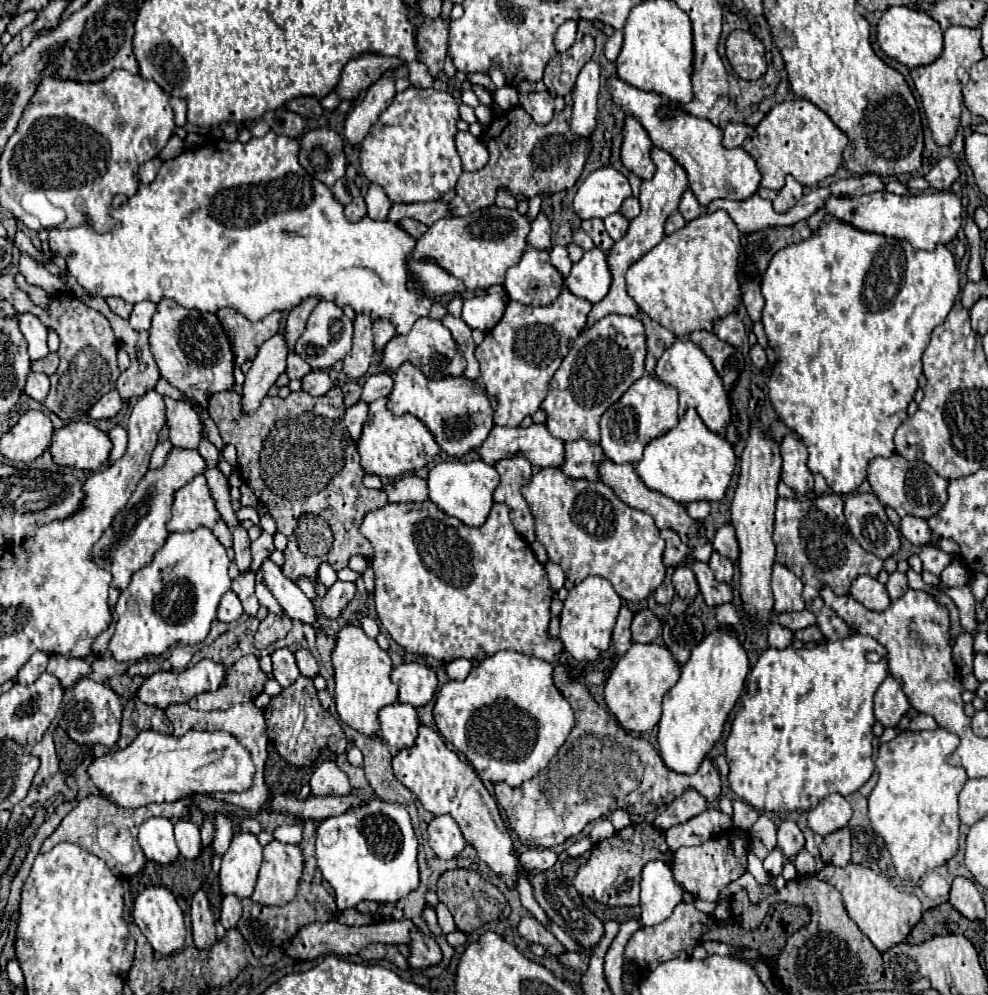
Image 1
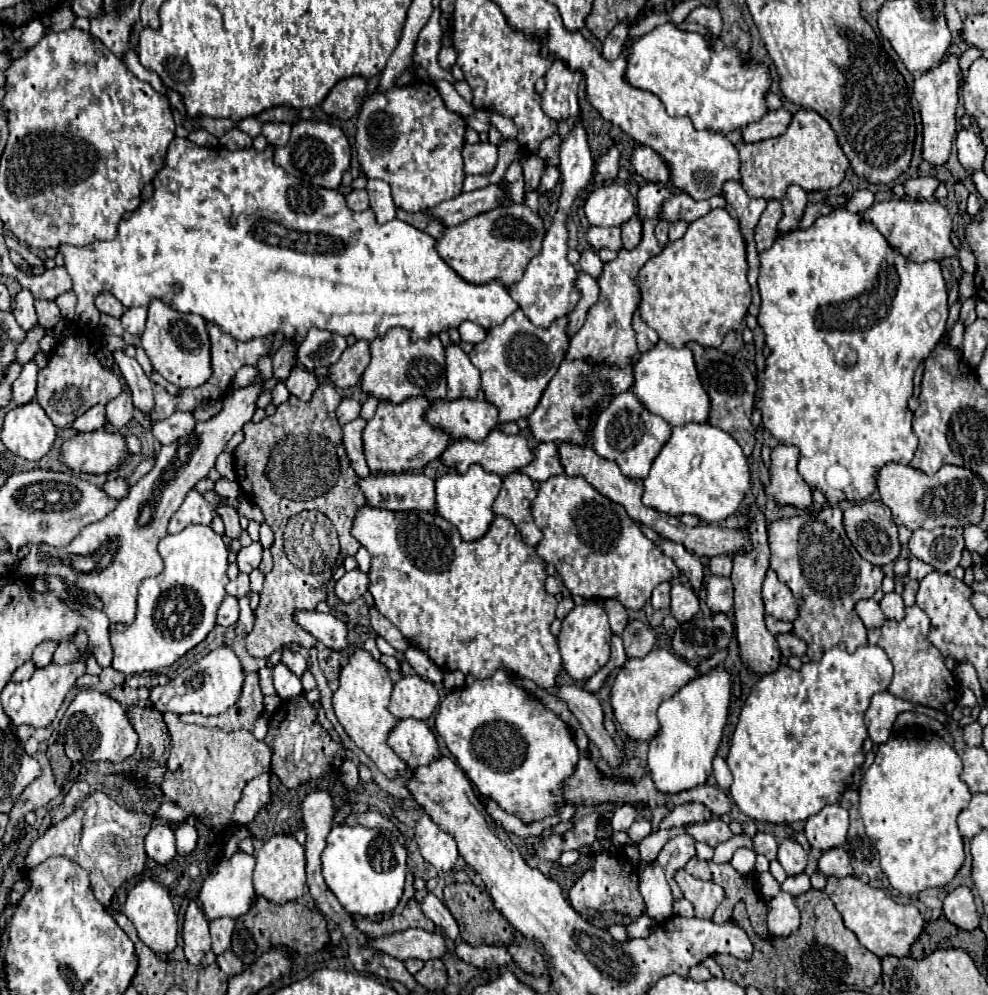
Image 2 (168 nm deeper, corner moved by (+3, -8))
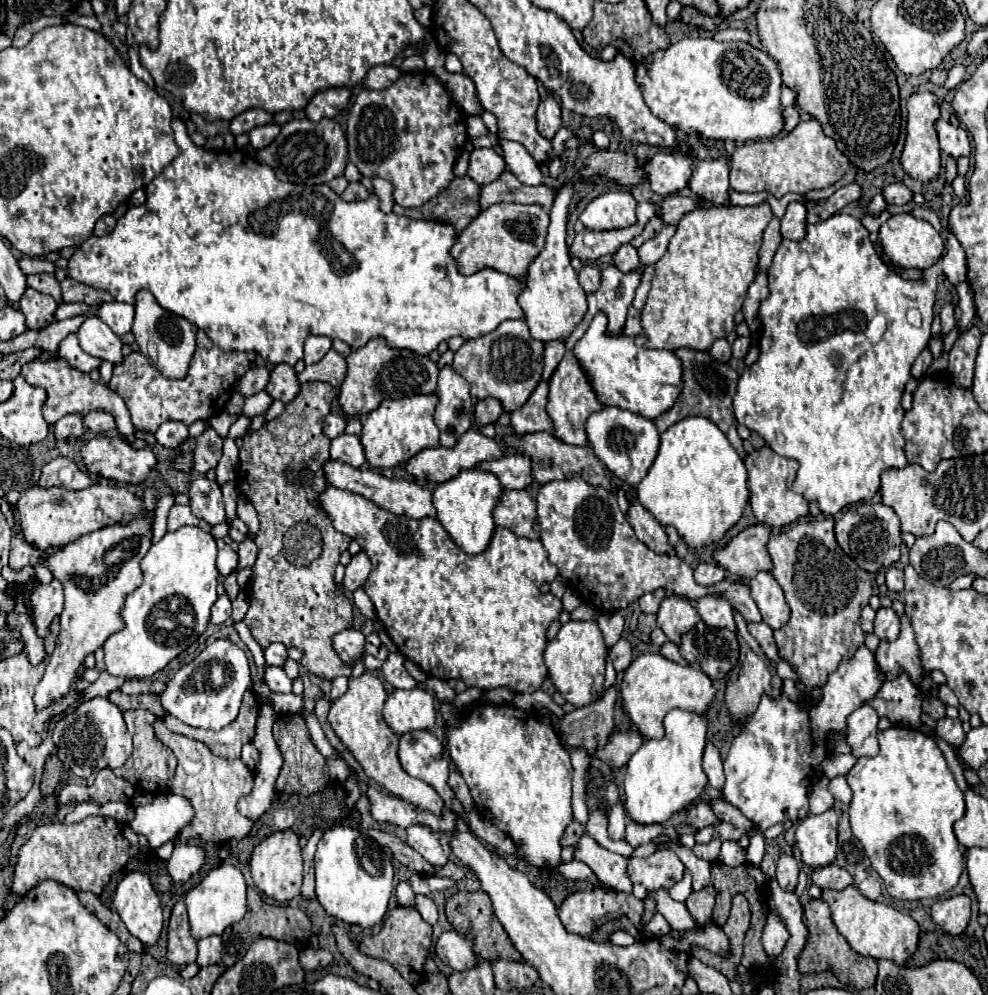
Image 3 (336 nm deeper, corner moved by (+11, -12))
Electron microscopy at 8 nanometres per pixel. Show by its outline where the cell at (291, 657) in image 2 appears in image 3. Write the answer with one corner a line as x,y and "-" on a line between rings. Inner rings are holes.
270,643
266,649
264,649
264,659
266,659
266,665
278,665
282,667
284,661
288,657
288,651
282,643

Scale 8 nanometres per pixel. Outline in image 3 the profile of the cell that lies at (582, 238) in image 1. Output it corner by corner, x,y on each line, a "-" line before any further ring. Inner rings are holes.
584,265
578,279
580,279
580,285
584,287
584,291
592,293
600,287
600,269
594,267
594,265

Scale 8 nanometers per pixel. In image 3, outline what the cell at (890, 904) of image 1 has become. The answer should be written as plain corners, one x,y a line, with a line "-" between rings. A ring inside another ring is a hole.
854,885
846,887
844,891
824,889
822,899
828,903
838,931
846,937
848,945
860,955
868,955
874,959
890,959
898,965
904,965
904,961
916,951
920,927
908,913
866,899

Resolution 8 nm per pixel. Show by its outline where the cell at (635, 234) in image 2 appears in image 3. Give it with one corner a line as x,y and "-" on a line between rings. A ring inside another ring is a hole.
630,243
622,245
622,247
614,253
614,265
616,265
622,273
630,273
630,271
640,269
640,259
638,259
636,249
634,249

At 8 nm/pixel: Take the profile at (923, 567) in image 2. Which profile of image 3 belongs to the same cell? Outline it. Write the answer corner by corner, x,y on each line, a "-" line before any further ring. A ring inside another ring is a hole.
890,567
886,571
886,585
888,585
888,591
900,593
904,589
904,571
896,569
896,567

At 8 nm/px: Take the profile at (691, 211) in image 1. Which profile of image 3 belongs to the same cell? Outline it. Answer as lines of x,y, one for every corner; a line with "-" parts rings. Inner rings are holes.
666,225
656,237
648,239
648,241
638,249
640,263
642,263
642,265
654,265
654,263
658,263
658,259
666,253
668,241
670,241
670,237
672,237
674,233
676,233
676,227
674,227
674,225

